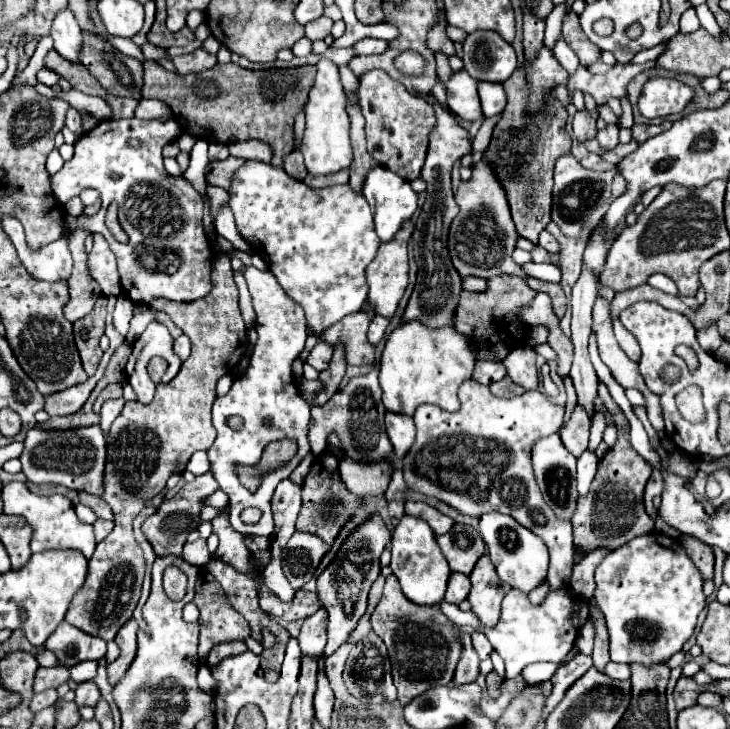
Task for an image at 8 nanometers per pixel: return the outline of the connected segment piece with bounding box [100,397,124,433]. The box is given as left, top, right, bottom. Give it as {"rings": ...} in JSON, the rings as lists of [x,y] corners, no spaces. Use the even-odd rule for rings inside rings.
{"rings":[[[122,397],[120,399],[110,399],[110,401],[106,401],[102,405],[102,411],[100,411],[100,427],[102,427],[104,433],[110,431],[110,425],[118,417],[118,413],[122,411],[122,407],[124,407],[124,399]]]}

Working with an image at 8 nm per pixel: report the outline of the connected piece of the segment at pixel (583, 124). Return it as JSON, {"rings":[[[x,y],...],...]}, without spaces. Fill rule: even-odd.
{"rings":[[[598,109],[594,113],[588,113],[588,111],[578,111],[576,117],[574,117],[574,135],[578,141],[588,141],[588,139],[594,139],[598,129],[596,129],[596,119],[598,119]]]}

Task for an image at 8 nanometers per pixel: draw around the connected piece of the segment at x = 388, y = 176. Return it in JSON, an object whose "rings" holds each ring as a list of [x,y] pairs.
{"rings":[[[380,165],[368,173],[362,193],[364,197],[372,197],[374,225],[382,243],[392,241],[402,223],[406,223],[418,207],[418,195],[410,183]]]}

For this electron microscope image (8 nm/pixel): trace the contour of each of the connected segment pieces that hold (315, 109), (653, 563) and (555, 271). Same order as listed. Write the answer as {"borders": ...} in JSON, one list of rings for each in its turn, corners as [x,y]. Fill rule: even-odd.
{"borders":[[[[320,59],[316,67],[318,67],[316,81],[308,93],[308,103],[304,107],[306,109],[306,133],[304,133],[300,151],[304,155],[304,165],[308,173],[328,175],[328,173],[336,173],[350,165],[350,159],[352,159],[350,117],[346,111],[346,95],[340,83],[338,67],[328,59]]],[[[656,531],[636,537],[630,543],[614,549],[598,565],[594,597],[600,611],[604,613],[610,633],[610,659],[628,665],[658,665],[662,661],[668,661],[690,639],[696,627],[696,619],[706,605],[706,597],[702,593],[702,575],[694,567],[692,559],[686,555],[676,539],[670,539]]],[[[530,261],[530,263],[524,263],[522,269],[530,277],[536,277],[536,279],[542,279],[542,281],[552,281],[552,283],[560,281],[560,269],[552,263],[532,263]]]]}

